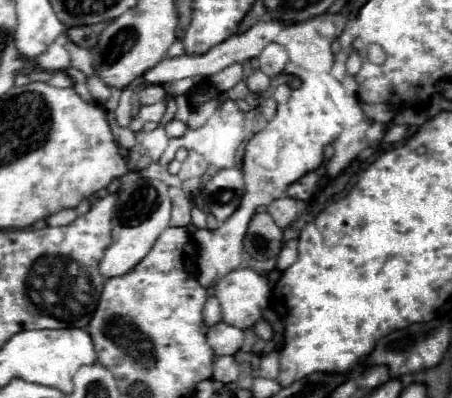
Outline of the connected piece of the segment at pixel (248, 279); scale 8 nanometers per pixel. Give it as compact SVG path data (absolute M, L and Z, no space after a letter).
M240 268L216 282L216 298L220 300L226 324L250 328L262 318L262 310L268 306L270 286L264 276L250 268Z

